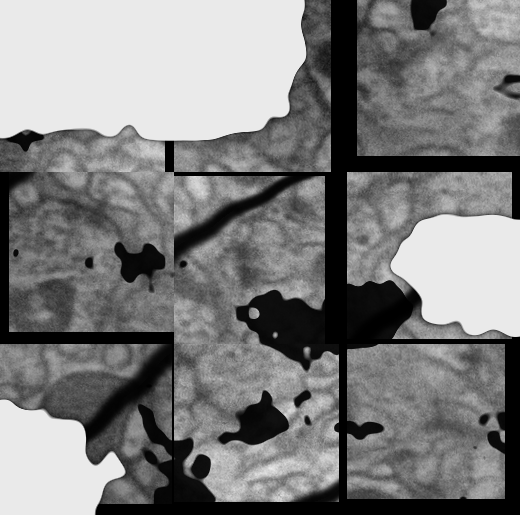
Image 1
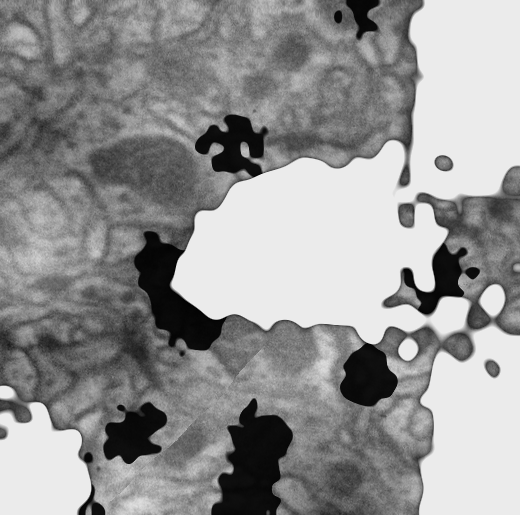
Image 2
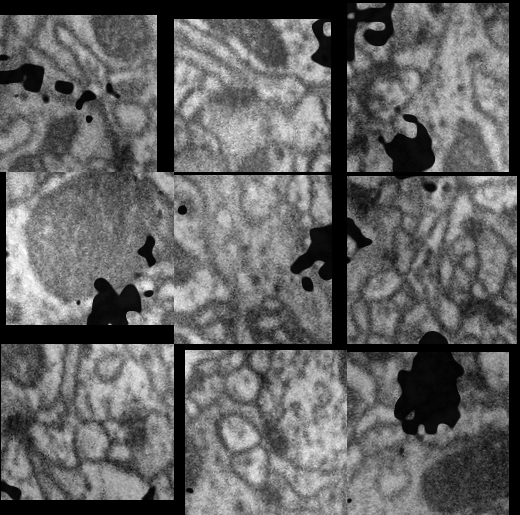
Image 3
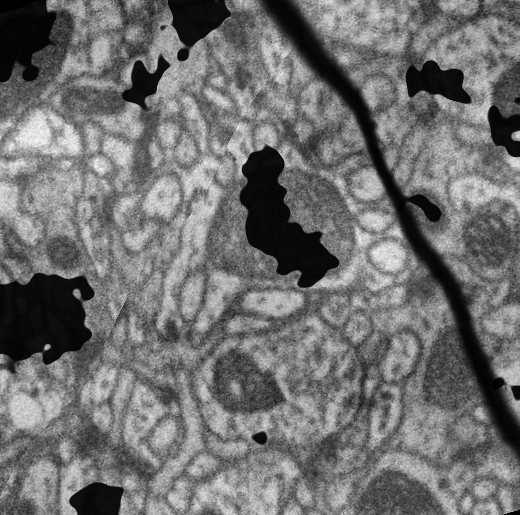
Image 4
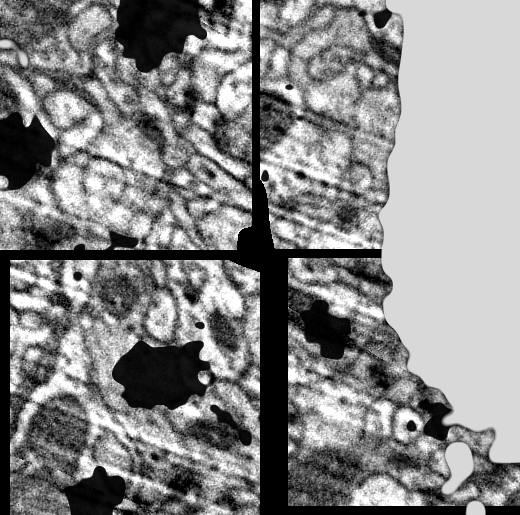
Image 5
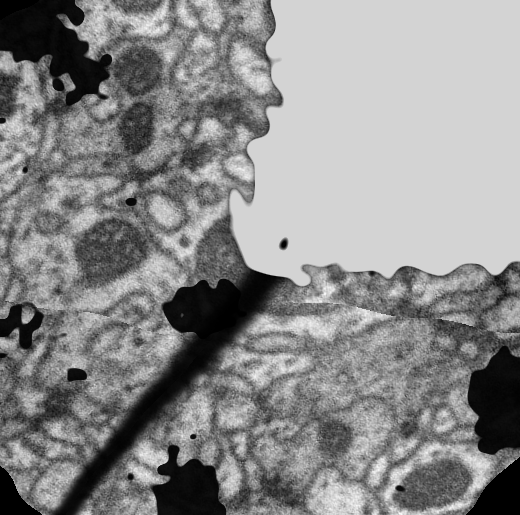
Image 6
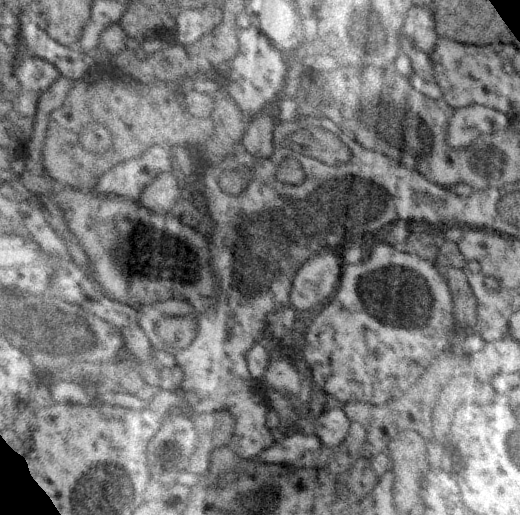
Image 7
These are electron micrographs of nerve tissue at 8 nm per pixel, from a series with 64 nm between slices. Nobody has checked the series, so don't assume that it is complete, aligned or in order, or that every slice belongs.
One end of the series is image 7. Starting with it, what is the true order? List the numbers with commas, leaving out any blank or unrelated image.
7, 5, 2, 3, 6, 1, 4

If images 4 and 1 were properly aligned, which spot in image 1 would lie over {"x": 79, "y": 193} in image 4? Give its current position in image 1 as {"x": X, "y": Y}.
{"x": 280, "y": 228}

